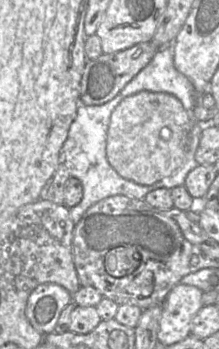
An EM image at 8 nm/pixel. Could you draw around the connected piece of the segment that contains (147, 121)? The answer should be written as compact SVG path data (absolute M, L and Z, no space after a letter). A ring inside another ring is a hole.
M140 91L128 96L115 107L110 117L107 160L123 178L140 185L152 185L170 176L184 164L194 121L192 114L172 94ZM163 128L171 131L167 140L161 138Z

